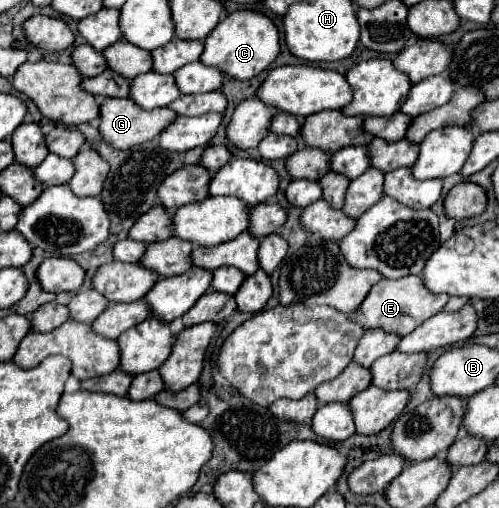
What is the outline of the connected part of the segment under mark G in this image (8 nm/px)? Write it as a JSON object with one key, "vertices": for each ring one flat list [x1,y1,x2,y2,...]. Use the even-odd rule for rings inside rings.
{"vertices":[[104,99,104,103,100,105,100,123,98,123,98,131,102,135,102,139,118,149,118,151,126,151,128,147,134,147,136,143,144,143,154,139,156,135,160,135,160,131,172,123,176,115,172,115,172,111,168,111,166,107,160,107,156,111,140,111,140,107,136,107,132,103,132,99]]}

